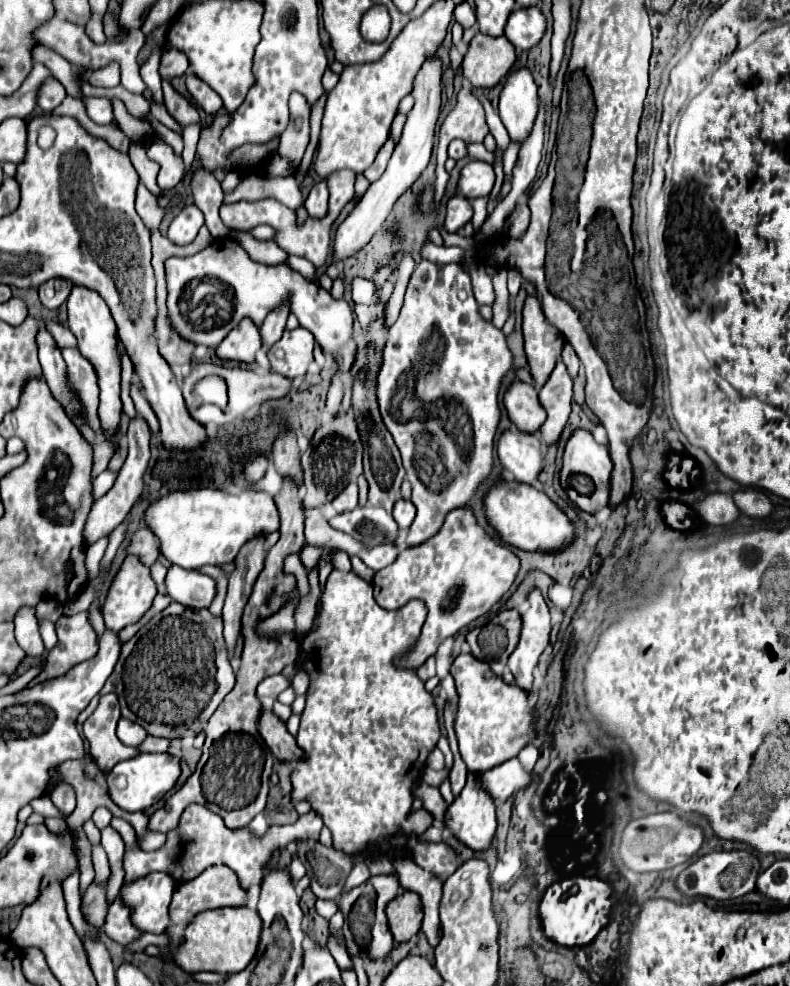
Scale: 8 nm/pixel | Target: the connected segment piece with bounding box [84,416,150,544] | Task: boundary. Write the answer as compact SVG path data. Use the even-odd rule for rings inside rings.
M136 416L130 420L126 440L128 440L128 458L124 460L124 466L118 472L116 484L110 488L110 492L106 496L102 496L94 504L92 512L88 514L88 524L84 524L84 540L88 540L88 544L94 544L96 540L108 536L126 518L128 510L142 494L142 486L144 486L142 476L144 476L144 472L148 468L148 460L150 460L150 428L142 416Z

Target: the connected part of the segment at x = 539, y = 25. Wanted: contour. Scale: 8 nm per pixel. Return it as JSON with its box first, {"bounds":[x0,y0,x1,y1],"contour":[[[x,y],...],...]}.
{"bounds":[504,8,546,50],"contour":[[[518,8],[508,18],[508,24],[504,28],[506,38],[516,50],[528,50],[536,46],[546,30],[546,20],[540,8]]]}

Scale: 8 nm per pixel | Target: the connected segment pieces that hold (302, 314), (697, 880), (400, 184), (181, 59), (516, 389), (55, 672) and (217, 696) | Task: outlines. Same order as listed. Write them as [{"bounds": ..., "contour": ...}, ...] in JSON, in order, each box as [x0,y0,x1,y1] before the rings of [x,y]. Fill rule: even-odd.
[{"bounds":[166,238,356,370],"contour":[[[218,238],[214,244],[210,244],[202,252],[188,256],[188,258],[168,258],[166,276],[168,276],[168,300],[166,300],[168,320],[172,320],[172,328],[176,328],[176,332],[180,332],[180,336],[184,336],[184,340],[192,340],[194,344],[204,344],[208,348],[216,348],[244,316],[250,316],[256,324],[262,324],[266,314],[270,310],[274,310],[282,300],[288,298],[290,312],[296,314],[296,318],[300,320],[300,326],[304,326],[306,330],[310,330],[314,334],[316,342],[322,346],[322,350],[328,356],[336,358],[336,354],[342,354],[344,370],[350,370],[350,366],[354,362],[356,344],[352,344],[352,322],[354,322],[352,308],[344,300],[332,298],[330,292],[326,292],[320,284],[308,282],[304,276],[300,276],[286,264],[268,266],[268,264],[254,262],[234,240],[230,242],[230,238]],[[206,276],[214,276],[234,290],[234,298],[232,298],[234,310],[232,310],[230,320],[218,322],[216,326],[204,324],[204,328],[200,328],[182,316],[182,312],[178,308],[178,300],[180,300],[180,294],[184,292],[184,286],[190,280],[206,278]]]},{"bounds":[676,850,760,900],"contour":[[[738,850],[738,852],[712,852],[696,862],[692,862],[686,870],[682,870],[676,878],[676,888],[684,896],[708,896],[714,900],[730,900],[744,896],[756,888],[760,862],[752,852]]]},{"bounds":[334,56,442,262],"contour":[[[430,56],[420,72],[416,74],[414,80],[414,88],[412,88],[412,96],[414,96],[414,106],[408,112],[408,120],[404,124],[404,132],[402,132],[402,140],[400,144],[394,148],[394,154],[388,162],[386,172],[372,182],[372,186],[368,188],[368,192],[364,194],[364,198],[360,200],[360,204],[356,204],[356,208],[350,212],[350,216],[338,226],[336,234],[334,234],[334,260],[336,262],[344,262],[346,258],[354,256],[356,252],[360,252],[374,234],[378,234],[394,206],[394,202],[420,178],[422,170],[428,166],[430,162],[430,154],[432,154],[432,144],[434,144],[435,127],[441,112],[441,95],[442,84],[442,60],[440,56]]]},{"bounds":[160,48,190,80],"contour":[[[174,48],[172,50],[164,50],[162,56],[160,56],[160,76],[164,80],[182,76],[188,70],[188,66],[190,64],[188,64],[188,58],[184,56],[184,52],[176,52]]]},{"bounds":[504,380,546,432],"contour":[[[514,380],[510,388],[504,392],[504,408],[508,418],[516,424],[522,432],[536,432],[546,418],[544,408],[538,402],[538,392],[532,384],[522,380]]]},{"bounds":[30,612,98,686],"contour":[[[88,612],[62,616],[56,622],[58,644],[50,650],[44,672],[30,682],[30,686],[66,674],[74,664],[94,658],[98,652],[98,638],[88,624]]]},{"bounds":[104,602,234,740],"contour":[[[172,602],[166,610],[154,614],[122,646],[120,660],[104,686],[104,694],[116,692],[120,710],[134,712],[132,720],[136,718],[134,722],[146,728],[150,736],[172,740],[182,738],[188,732],[200,734],[224,696],[234,688],[234,682],[234,670],[222,638],[222,620],[214,616],[212,630],[212,614],[208,608],[184,608],[182,604]],[[218,652],[220,668],[216,666]]]}]

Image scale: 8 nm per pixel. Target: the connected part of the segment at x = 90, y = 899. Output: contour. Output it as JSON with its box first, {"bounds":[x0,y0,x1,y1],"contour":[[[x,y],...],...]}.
{"bounds":[80,882,106,928],"contour":[[[96,882],[90,884],[90,888],[82,894],[82,904],[80,904],[84,920],[88,920],[92,926],[100,928],[106,918],[106,888],[98,886]]]}

